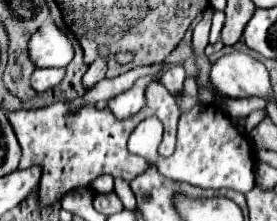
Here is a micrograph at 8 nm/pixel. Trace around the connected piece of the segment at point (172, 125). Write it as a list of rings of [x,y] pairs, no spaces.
[[[160,84],[148,86],[148,104],[138,120],[144,120],[148,116],[156,116],[164,124],[164,142],[160,144],[160,156],[170,156],[176,146],[176,124],[180,110],[176,106],[176,100],[166,92],[166,88],[160,88]]]

